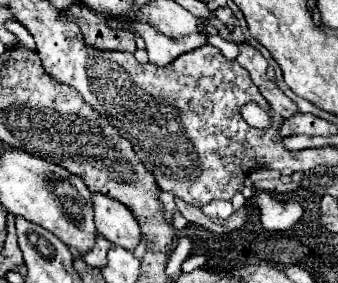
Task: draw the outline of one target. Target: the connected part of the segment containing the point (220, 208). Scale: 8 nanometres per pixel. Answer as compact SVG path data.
M214 200L208 206L202 206L202 212L208 218L226 218L228 214L234 212L234 208L232 208L232 202L230 200L228 202L226 200Z

